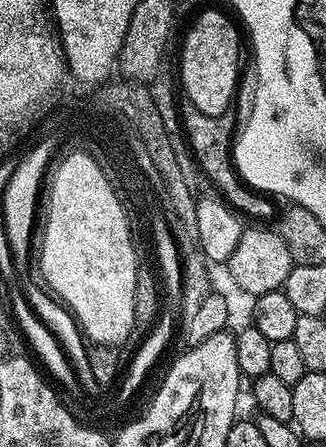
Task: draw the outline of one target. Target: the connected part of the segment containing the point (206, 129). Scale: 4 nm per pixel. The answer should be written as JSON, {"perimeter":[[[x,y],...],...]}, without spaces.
{"perimeter":[[[187,101],[180,104],[179,110],[183,135],[188,142],[188,148],[206,178],[224,195],[225,202],[240,212],[242,216],[254,215],[257,218],[254,220],[269,221],[265,219],[269,219],[273,215],[273,207],[268,203],[270,200],[264,194],[258,193],[254,188],[246,185],[241,176],[237,174],[232,153],[235,142],[232,114],[208,115],[202,113],[200,109],[195,109],[195,105],[191,105]]]}

